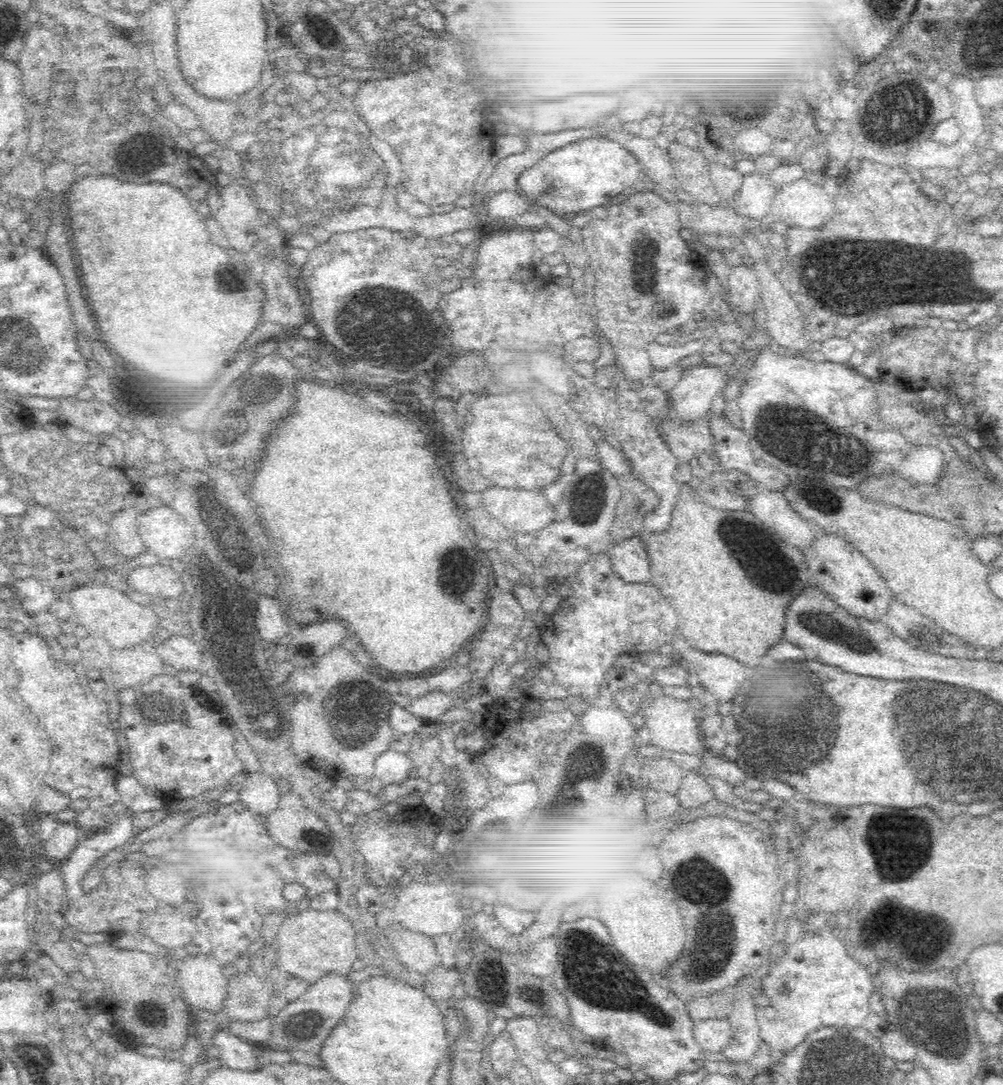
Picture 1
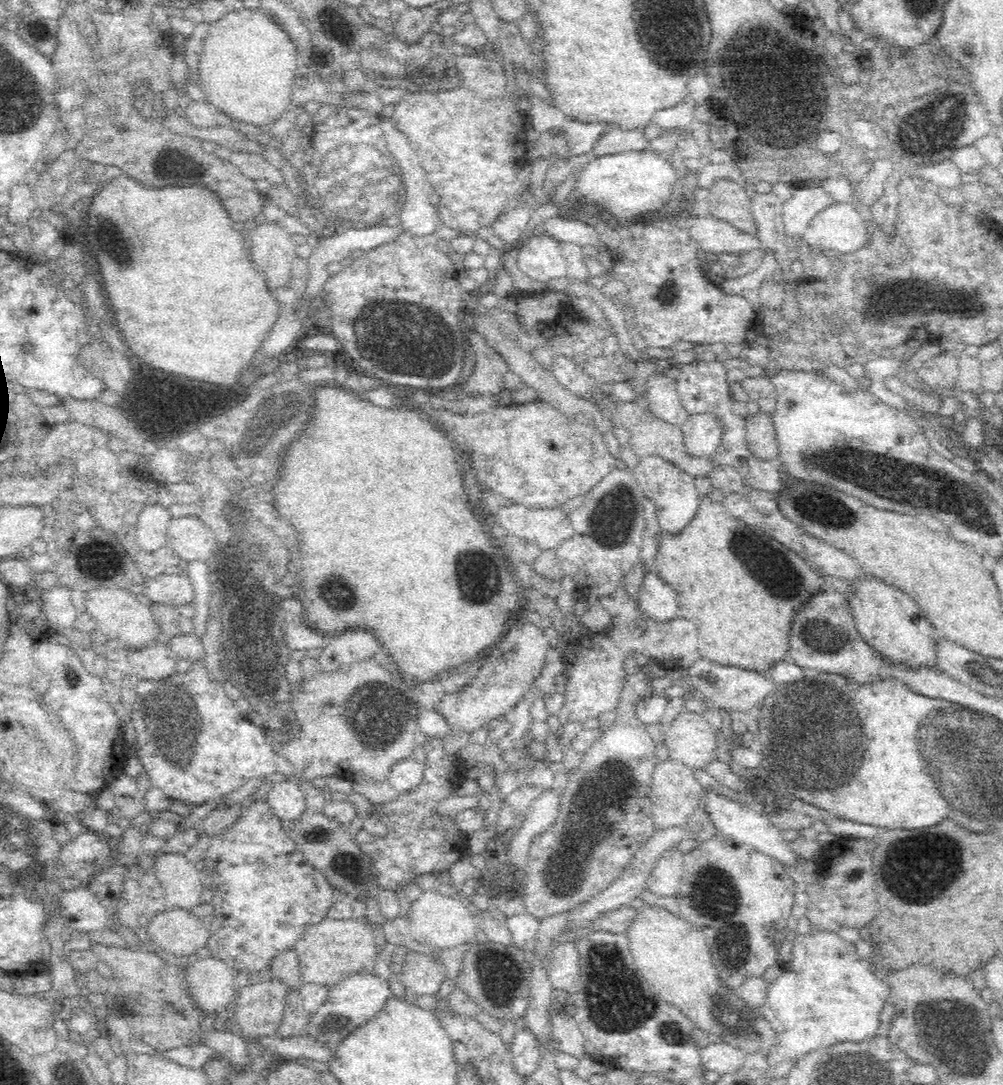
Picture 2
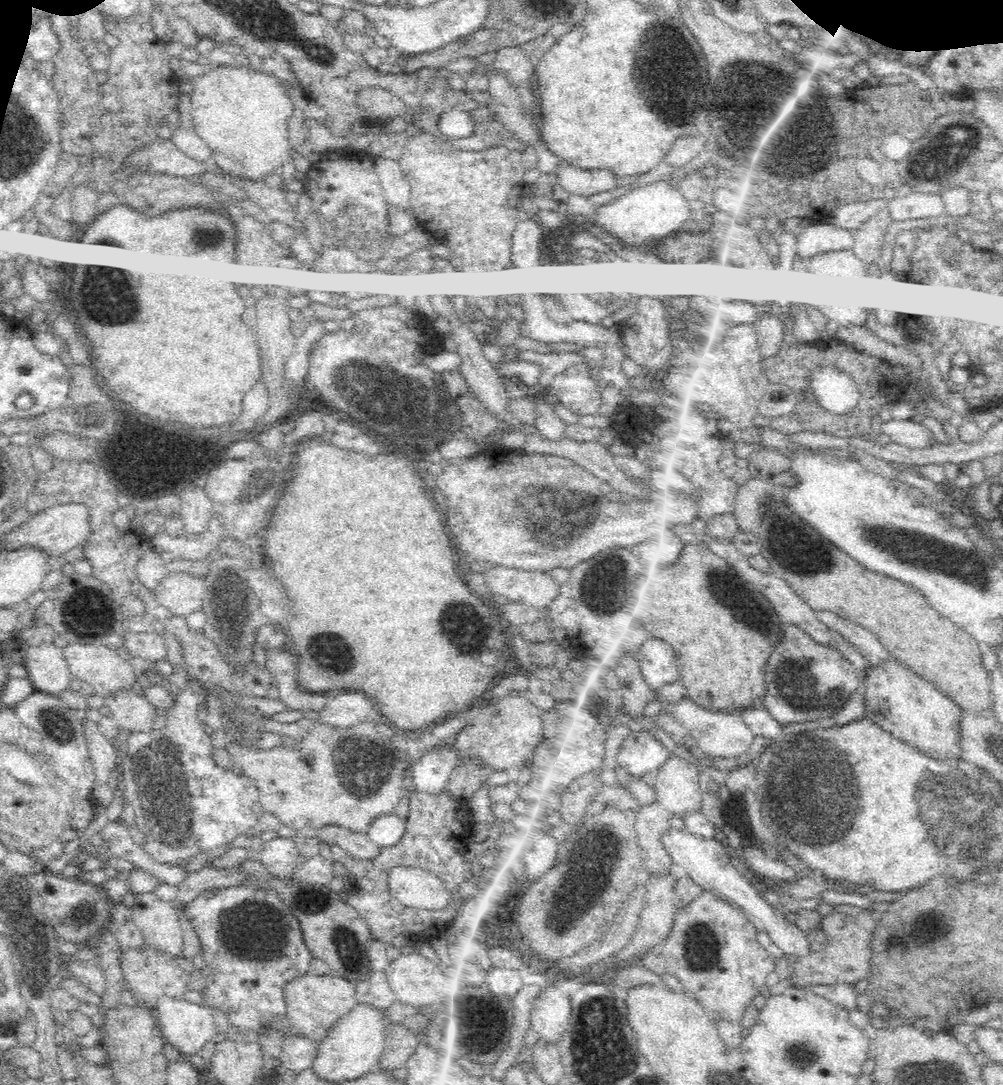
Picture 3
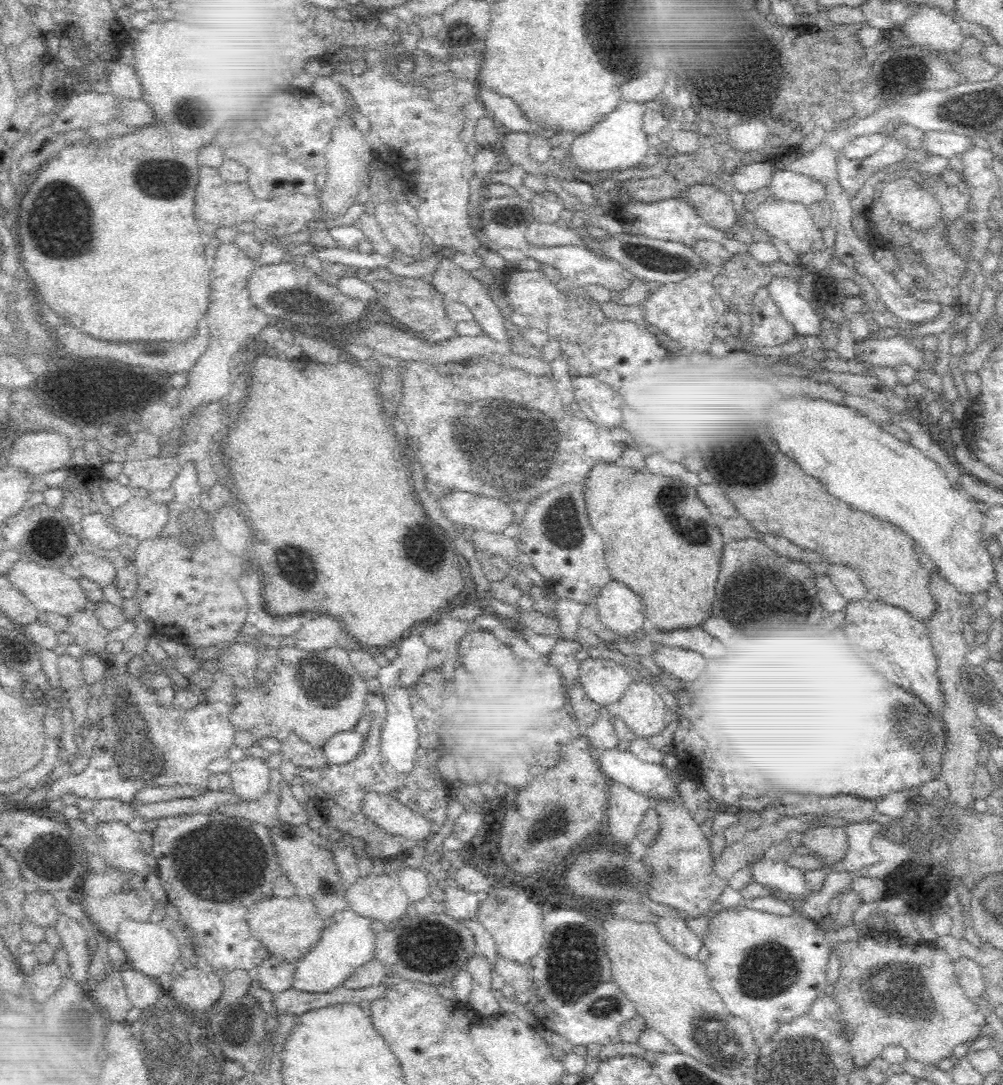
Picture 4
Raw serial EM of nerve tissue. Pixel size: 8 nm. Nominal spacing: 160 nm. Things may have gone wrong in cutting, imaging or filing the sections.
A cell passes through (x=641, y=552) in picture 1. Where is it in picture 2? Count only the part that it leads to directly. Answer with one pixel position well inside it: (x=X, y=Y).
(x=659, y=601)

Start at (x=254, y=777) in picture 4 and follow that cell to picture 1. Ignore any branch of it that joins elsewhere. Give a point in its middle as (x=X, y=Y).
(x=260, y=795)

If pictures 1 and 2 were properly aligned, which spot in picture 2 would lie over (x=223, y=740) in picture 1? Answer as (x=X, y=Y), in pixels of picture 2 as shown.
(x=244, y=755)

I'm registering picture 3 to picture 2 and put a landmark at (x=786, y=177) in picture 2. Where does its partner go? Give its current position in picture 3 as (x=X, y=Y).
(x=787, y=216)

